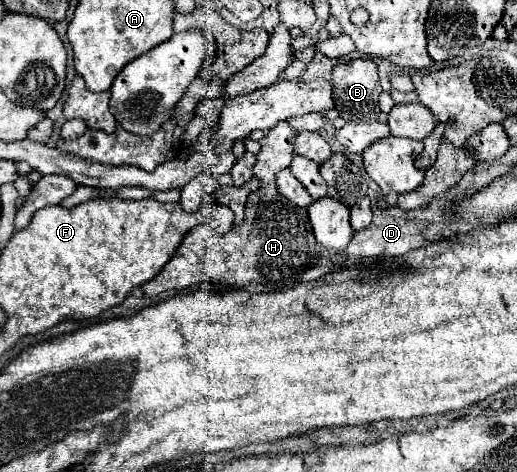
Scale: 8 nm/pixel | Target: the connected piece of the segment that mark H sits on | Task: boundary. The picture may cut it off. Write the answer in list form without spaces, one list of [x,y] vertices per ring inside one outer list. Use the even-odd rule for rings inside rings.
[[[279,122],[265,134],[253,168],[253,176],[261,181],[261,186],[249,196],[245,220],[239,226],[233,226],[225,236],[215,234],[209,224],[199,224],[189,230],[175,256],[153,280],[143,284],[145,296],[157,298],[165,290],[183,290],[201,282],[227,284],[245,290],[253,290],[251,286],[261,286],[259,290],[281,290],[293,286],[299,276],[309,270],[317,258],[317,242],[313,238],[311,224],[307,222],[307,208],[303,207],[309,206],[313,200],[305,186],[299,184],[289,170],[294,155],[293,138],[295,132],[291,126],[287,126],[287,122]],[[287,198],[297,206],[293,206]],[[253,199],[259,199],[259,202],[253,204]]]

